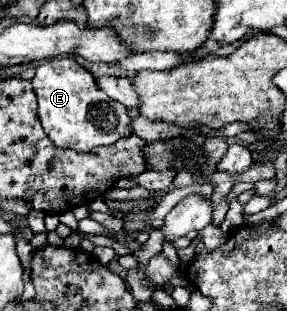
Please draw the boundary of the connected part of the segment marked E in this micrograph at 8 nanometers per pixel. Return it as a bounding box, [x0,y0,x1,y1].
[31,57,133,153]

